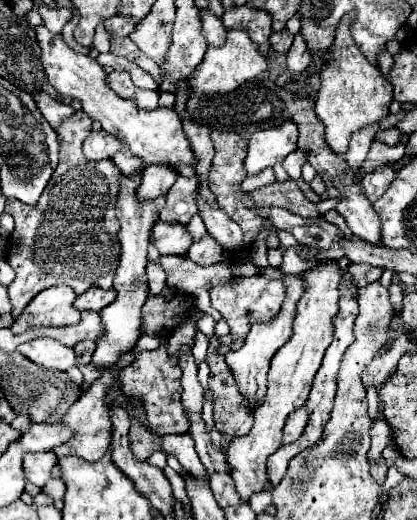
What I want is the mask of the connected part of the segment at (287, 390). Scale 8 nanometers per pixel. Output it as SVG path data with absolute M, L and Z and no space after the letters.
M319 261L311 265L307 271L301 273L303 277L303 295L297 301L297 311L293 319L293 333L289 341L275 353L271 359L269 375L267 375L267 395L261 401L261 405L255 409L253 417L255 423L251 431L245 437L237 437L229 449L227 449L227 461L233 467L233 481L237 487L237 493L241 495L243 501L249 501L253 493L263 491L269 483L267 479L267 457L281 447L281 435L283 435L283 425L285 419L291 411L299 409L305 405L313 377L317 369L321 367L321 359L325 349L331 345L335 327L333 319L339 311L339 283L341 283L341 269L337 261Z

